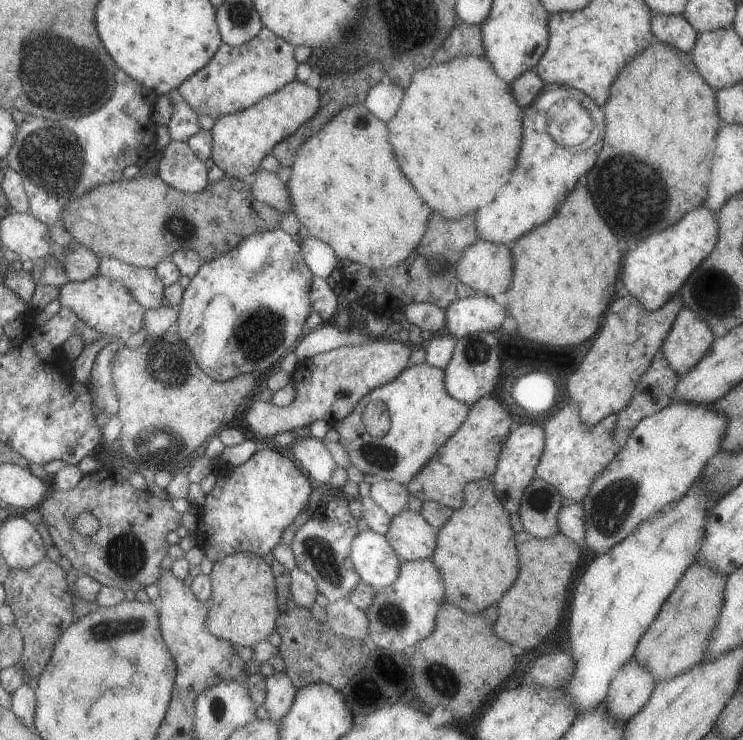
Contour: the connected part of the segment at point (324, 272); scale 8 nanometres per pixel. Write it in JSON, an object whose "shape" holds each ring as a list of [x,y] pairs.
{"shape":[[[316,237],[306,238],[300,246],[304,262],[314,276],[327,279],[334,272],[334,268],[343,265],[333,248]]]}

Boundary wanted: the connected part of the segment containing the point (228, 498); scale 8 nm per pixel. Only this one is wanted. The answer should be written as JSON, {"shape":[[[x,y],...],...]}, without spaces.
{"shape":[[[260,450],[240,466],[220,462],[214,468],[217,481],[206,496],[201,510],[198,542],[212,563],[236,553],[263,557],[280,543],[282,534],[294,518],[308,507],[312,494],[309,476],[290,458],[276,450]]]}

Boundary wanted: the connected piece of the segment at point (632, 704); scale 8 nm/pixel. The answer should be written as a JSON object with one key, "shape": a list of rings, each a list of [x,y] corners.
{"shape":[[[633,656],[618,668],[610,681],[605,702],[611,715],[626,724],[648,702],[655,683],[652,671]]]}

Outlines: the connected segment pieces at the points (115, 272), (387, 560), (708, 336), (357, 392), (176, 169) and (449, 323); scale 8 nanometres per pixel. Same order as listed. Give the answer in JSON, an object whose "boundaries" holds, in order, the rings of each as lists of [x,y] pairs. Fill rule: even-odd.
{"boundaries":[[[[113,258],[100,260],[100,274],[108,280],[122,283],[145,310],[165,306],[165,286],[155,268],[137,267]]],[[[372,529],[359,532],[353,538],[351,559],[361,580],[377,591],[394,584],[400,574],[402,559],[386,535]]],[[[685,306],[676,317],[661,349],[670,366],[681,377],[708,354],[715,338],[708,323]]],[[[375,337],[368,344],[343,346],[298,362],[292,378],[298,391],[295,400],[286,407],[279,407],[272,402],[255,401],[247,412],[248,426],[252,432],[264,438],[310,426],[316,420],[324,420],[334,428],[336,423],[347,418],[361,398],[375,388],[393,381],[408,368],[408,360],[414,348],[411,343]]],[[[171,139],[169,144],[163,148],[162,154],[163,158],[159,162],[159,173],[157,175],[166,184],[187,193],[199,193],[206,188],[209,181],[209,170],[205,166],[205,162],[196,158],[187,142]]],[[[477,294],[454,301],[444,310],[444,316],[445,331],[459,339],[475,332],[500,330],[509,312],[492,297]]]]}

